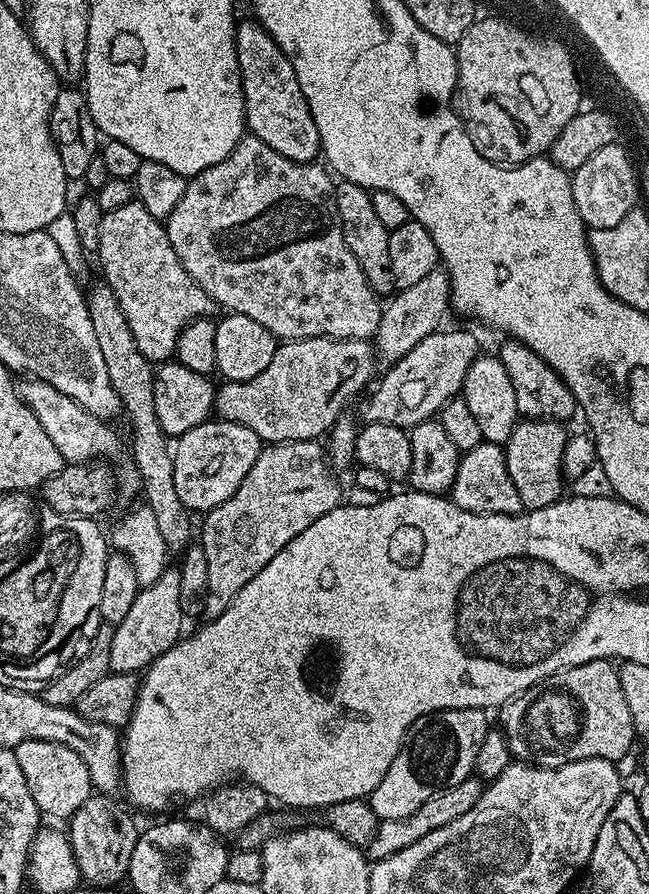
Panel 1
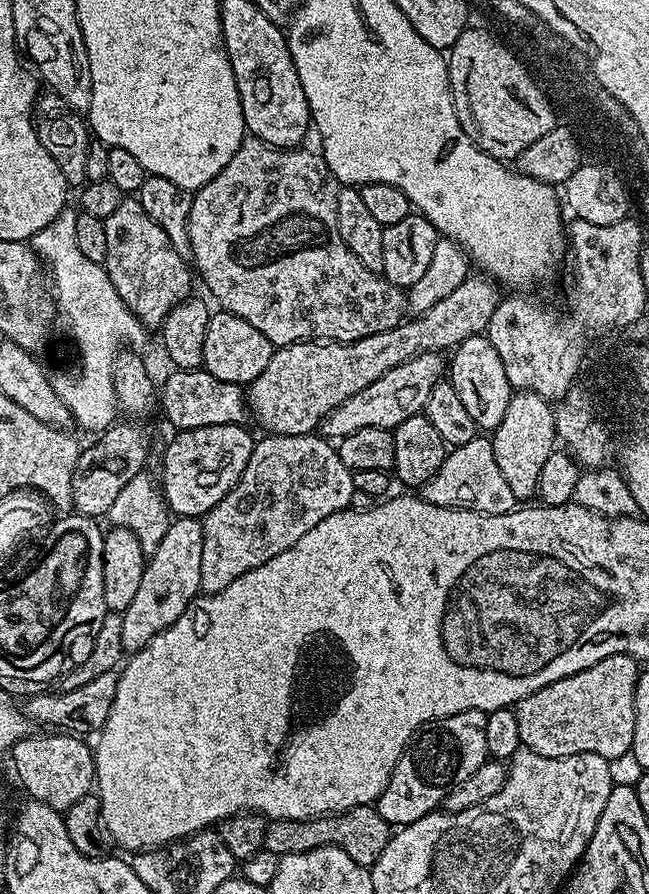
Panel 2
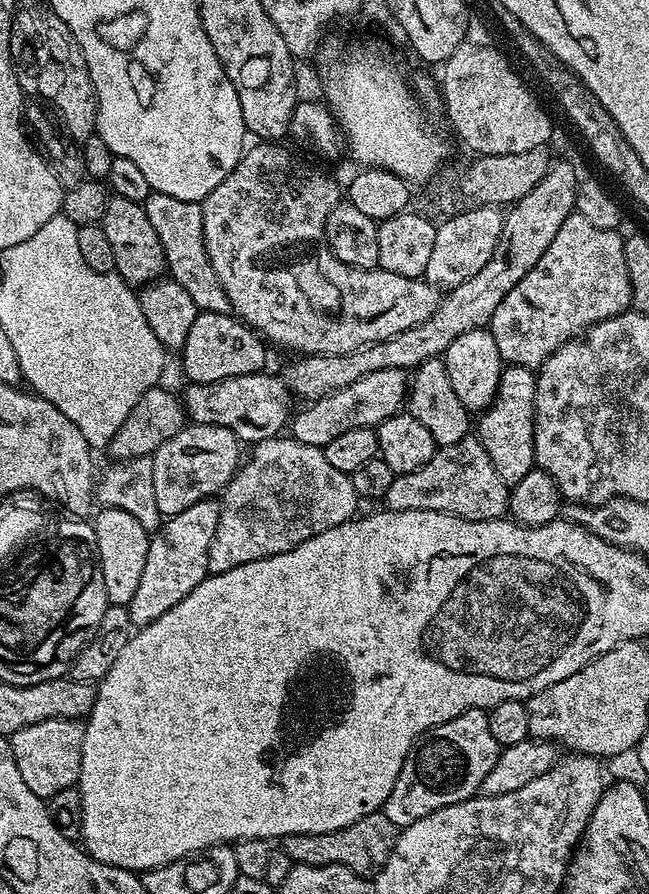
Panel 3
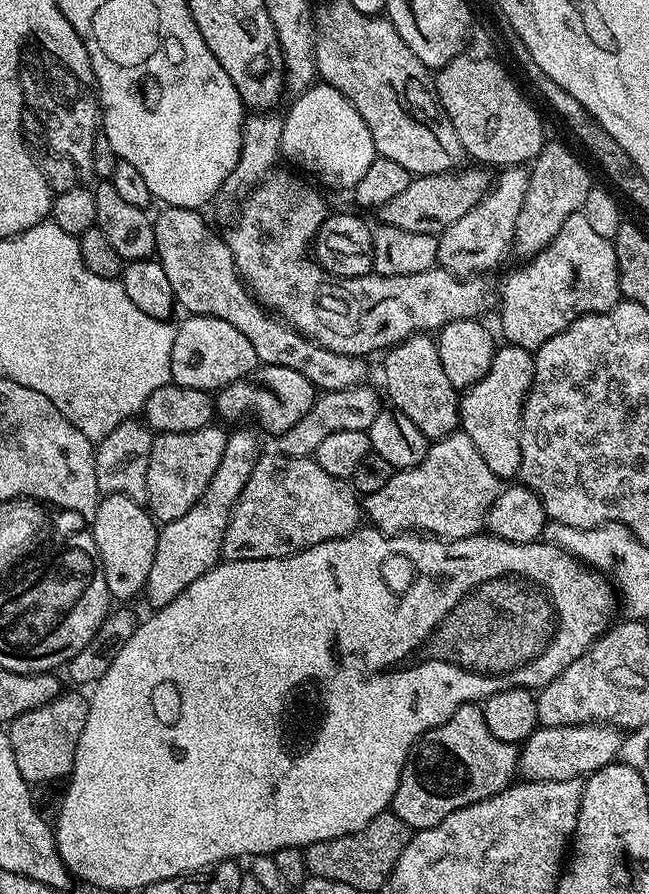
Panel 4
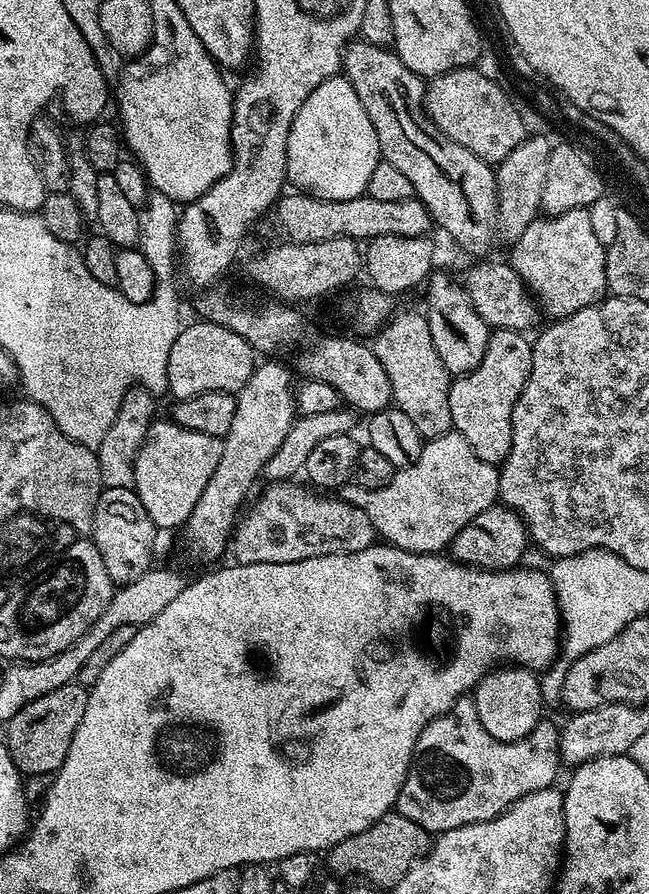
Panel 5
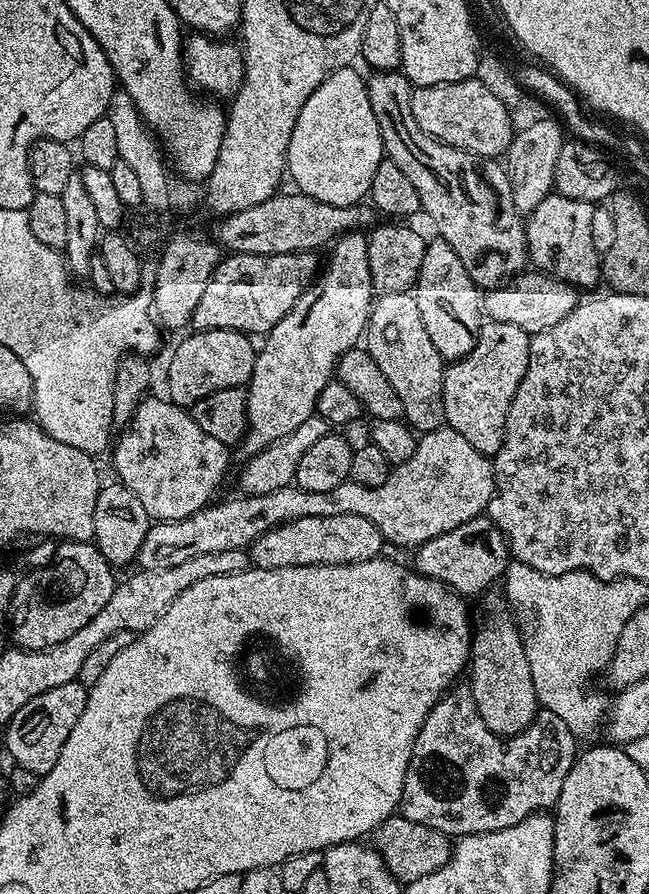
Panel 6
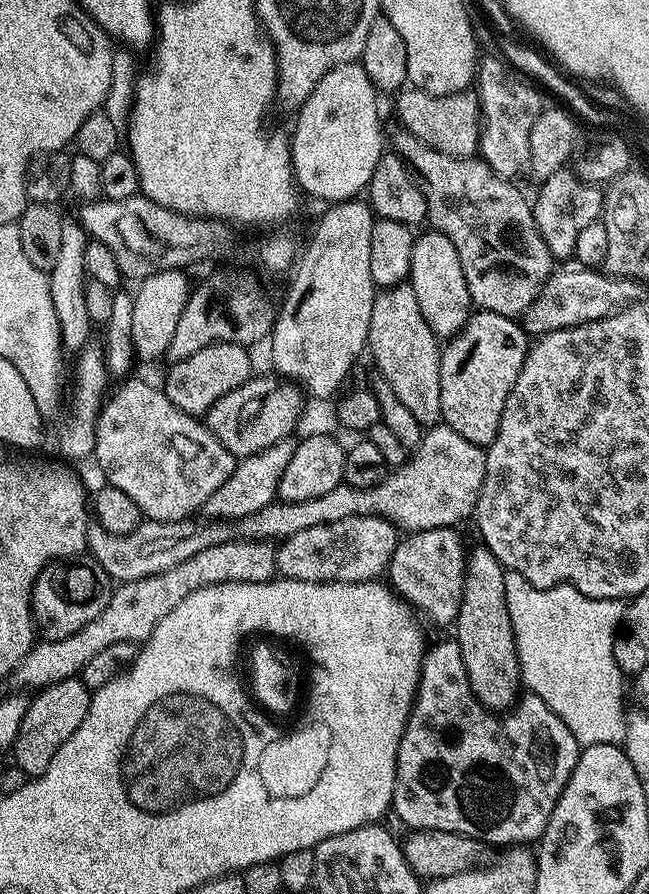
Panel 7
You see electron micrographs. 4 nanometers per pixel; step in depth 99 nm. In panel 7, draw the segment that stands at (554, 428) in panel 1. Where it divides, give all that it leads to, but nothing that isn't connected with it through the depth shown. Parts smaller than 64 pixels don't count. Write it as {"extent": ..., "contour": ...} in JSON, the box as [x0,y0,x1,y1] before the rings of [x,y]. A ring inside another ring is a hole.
{"extent":[440,311,530,446],"contour":[[[473,311],[466,326],[443,345],[440,354],[443,423],[448,424],[466,442],[487,446],[494,442],[502,422],[502,410],[518,374],[522,374],[528,356],[530,337],[513,317]]]}

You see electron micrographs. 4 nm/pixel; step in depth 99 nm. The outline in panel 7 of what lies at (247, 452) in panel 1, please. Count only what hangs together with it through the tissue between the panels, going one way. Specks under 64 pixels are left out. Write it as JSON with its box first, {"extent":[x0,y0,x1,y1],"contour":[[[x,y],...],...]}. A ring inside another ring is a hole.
{"extent":[94,378,238,522],"contour":[[[135,378],[125,379],[123,382],[117,383],[116,389],[111,389],[110,395],[101,403],[100,415],[96,418],[96,451],[94,460],[100,463],[100,468],[104,471],[104,476],[109,485],[118,490],[122,490],[122,494],[128,495],[134,506],[140,508],[141,517],[150,520],[167,520],[169,522],[179,522],[189,519],[193,514],[199,513],[204,507],[204,503],[208,501],[211,495],[217,492],[226,480],[230,478],[230,474],[236,469],[238,463],[237,457],[231,456],[222,446],[222,442],[218,442],[218,438],[214,438],[214,434],[207,426],[207,423],[201,422],[199,419],[185,414],[174,406],[174,402],[170,402],[170,398],[165,394],[163,387],[147,384],[144,380],[134,380]]]}

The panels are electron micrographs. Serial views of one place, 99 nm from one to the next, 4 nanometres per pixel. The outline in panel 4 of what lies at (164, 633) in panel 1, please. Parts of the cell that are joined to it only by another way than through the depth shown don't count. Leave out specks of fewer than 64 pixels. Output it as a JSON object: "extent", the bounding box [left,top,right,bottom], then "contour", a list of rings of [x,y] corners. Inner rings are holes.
{"extent":[142,431,262,609],"contour":[[[233,431],[229,435],[226,450],[222,450],[222,462],[218,462],[218,470],[214,470],[214,478],[210,478],[210,486],[202,498],[198,498],[198,502],[194,502],[182,518],[167,521],[157,531],[154,566],[150,566],[150,578],[142,593],[143,599],[148,599],[149,609],[165,608],[178,598],[178,594],[182,594],[182,590],[186,590],[186,586],[190,586],[190,582],[221,563],[230,514],[262,455],[260,444],[256,441],[257,433],[252,432]]]}

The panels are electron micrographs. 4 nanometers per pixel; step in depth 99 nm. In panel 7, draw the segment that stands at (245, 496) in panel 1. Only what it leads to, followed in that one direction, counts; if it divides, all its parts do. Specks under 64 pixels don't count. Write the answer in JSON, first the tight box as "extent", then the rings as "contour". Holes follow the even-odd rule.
{"extent":[276,516,397,584],"contour":[[[380,516],[342,518],[342,522],[312,526],[310,530],[289,536],[279,545],[276,568],[281,577],[289,580],[309,580],[319,584],[337,580],[343,584],[357,584],[387,573],[397,543],[396,525]]]}

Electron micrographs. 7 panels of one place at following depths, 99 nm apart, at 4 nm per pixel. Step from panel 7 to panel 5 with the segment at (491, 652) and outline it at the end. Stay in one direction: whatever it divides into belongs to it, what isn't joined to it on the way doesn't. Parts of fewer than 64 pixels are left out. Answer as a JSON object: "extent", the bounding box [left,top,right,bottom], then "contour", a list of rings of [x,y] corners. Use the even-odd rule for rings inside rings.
{"extent":[474,666,546,742],"contour":[[[497,666],[477,682],[474,699],[478,718],[485,730],[493,738],[498,738],[498,742],[518,742],[540,724],[546,707],[540,682],[541,677],[533,669],[519,666]]]}

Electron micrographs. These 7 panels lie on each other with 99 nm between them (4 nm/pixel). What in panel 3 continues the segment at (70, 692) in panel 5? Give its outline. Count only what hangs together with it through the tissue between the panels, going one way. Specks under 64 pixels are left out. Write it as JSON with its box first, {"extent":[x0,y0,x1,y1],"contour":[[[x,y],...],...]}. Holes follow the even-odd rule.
{"extent":[10,718,84,798],"contour":[[[46,718],[46,722],[34,722],[30,726],[22,726],[10,738],[14,762],[18,762],[18,771],[22,773],[22,779],[26,786],[34,790],[41,798],[51,798],[58,794],[58,790],[66,790],[73,787],[80,779],[82,770],[82,742],[84,741],[84,720],[71,720],[70,718]]]}

